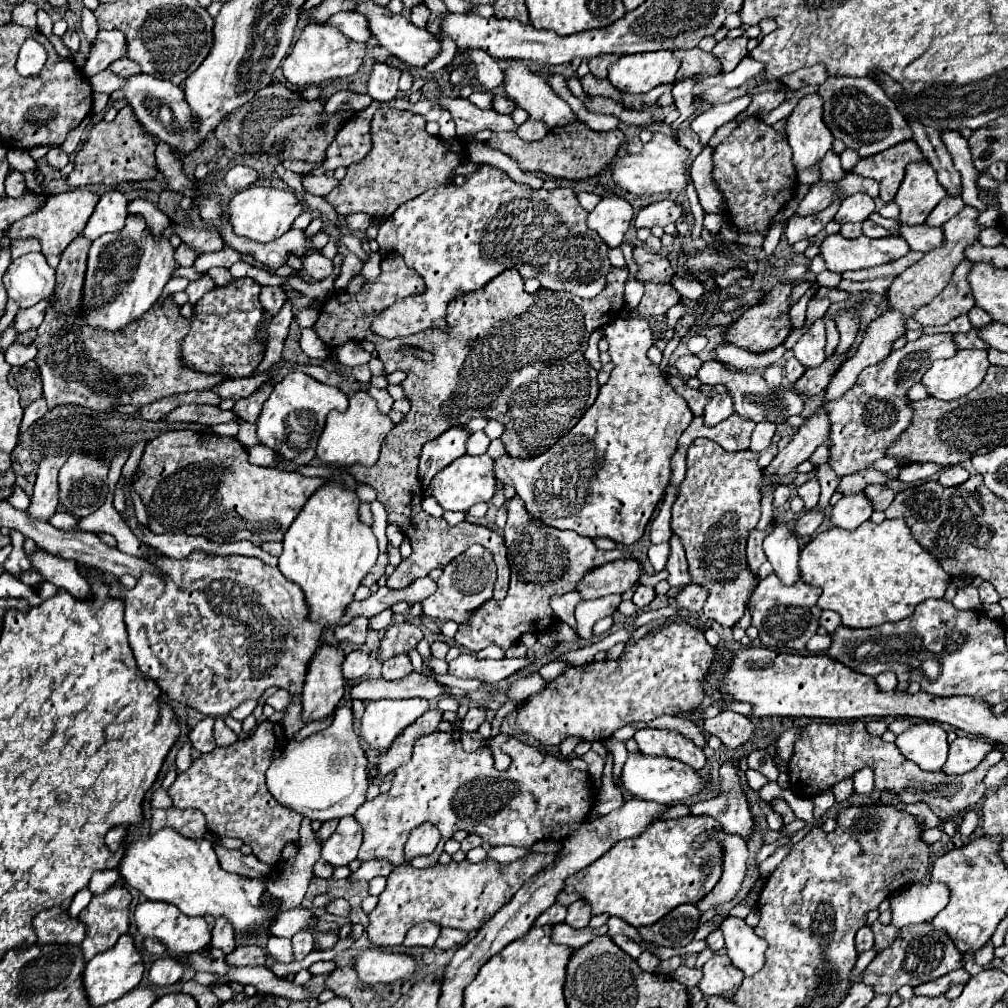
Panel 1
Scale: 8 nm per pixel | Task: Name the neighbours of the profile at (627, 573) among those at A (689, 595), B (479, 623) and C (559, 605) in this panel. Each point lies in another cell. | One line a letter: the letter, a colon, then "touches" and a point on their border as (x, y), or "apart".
A: apart
B: touches (599, 566)
C: touches (577, 594)

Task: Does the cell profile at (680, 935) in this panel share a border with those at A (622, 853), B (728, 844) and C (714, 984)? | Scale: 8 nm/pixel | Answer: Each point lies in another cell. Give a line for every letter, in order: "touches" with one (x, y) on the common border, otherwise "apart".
A: touches (666, 914)
B: touches (698, 909)
C: apart

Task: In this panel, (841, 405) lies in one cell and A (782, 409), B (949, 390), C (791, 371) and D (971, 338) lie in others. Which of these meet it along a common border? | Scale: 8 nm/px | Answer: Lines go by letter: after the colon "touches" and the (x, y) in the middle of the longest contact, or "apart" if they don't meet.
A: apart
B: touches (938, 359)
C: apart
D: touches (954, 342)

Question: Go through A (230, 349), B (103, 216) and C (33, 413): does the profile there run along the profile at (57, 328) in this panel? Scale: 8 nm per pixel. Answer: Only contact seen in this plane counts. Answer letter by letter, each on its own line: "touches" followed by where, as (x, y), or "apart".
A: touches (183, 362)
B: touches (87, 237)
C: touches (45, 402)

